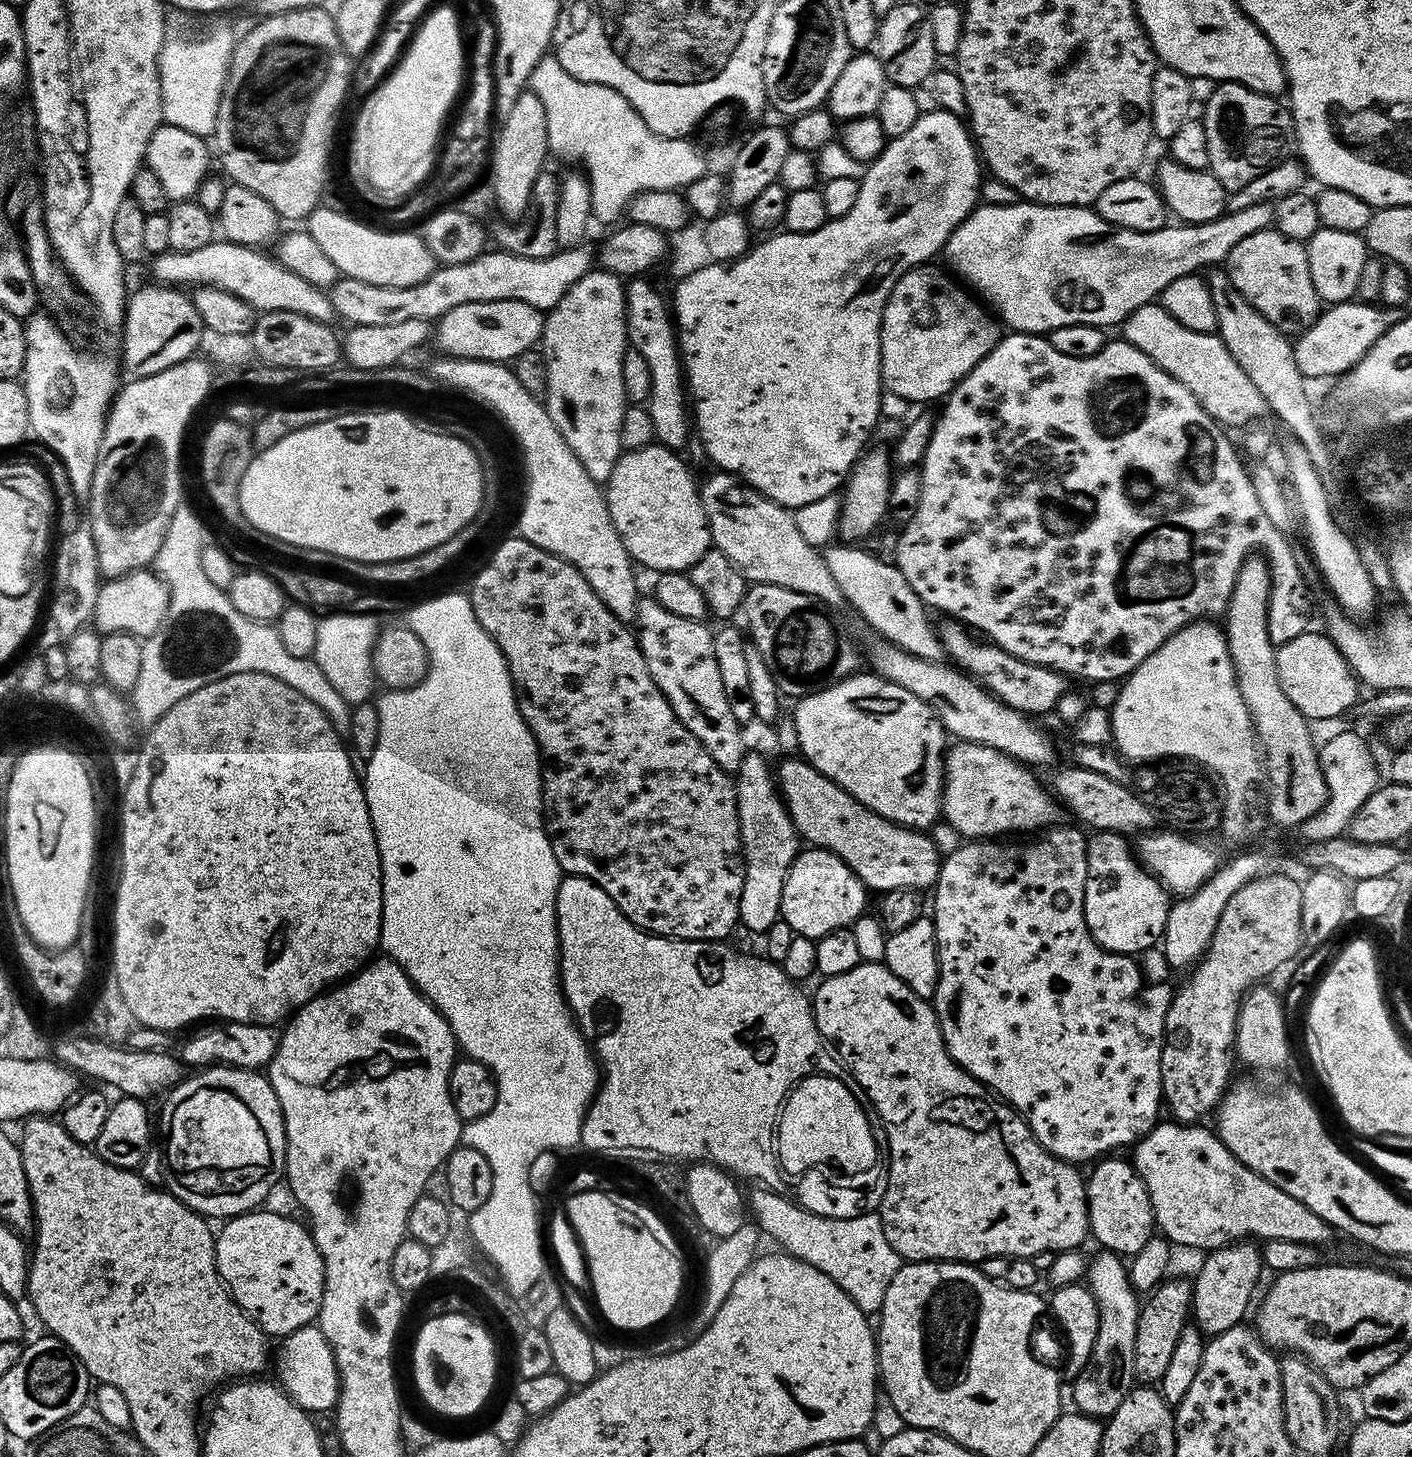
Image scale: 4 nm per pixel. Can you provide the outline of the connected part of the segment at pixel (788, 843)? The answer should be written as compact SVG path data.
M745 751L740 768L734 774L736 786L736 805L738 806L738 822L740 823L740 846L744 857L744 881L742 882L742 902L740 903L740 923L749 927L750 931L768 932L776 920L781 919L782 886L786 886L786 874L796 861L802 848L802 837L796 831L794 822L784 805L780 794L774 768L760 752Z

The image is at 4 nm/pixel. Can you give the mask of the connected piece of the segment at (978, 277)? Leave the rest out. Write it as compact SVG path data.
M1031 202L1016 203L1020 204L981 203L952 231L950 238L943 246L942 256L948 259L949 266L947 265L947 267L951 269L953 273L960 272L961 277L959 276L959 279L961 281L968 280L969 285L967 284L967 287L971 289L981 301L987 302L990 305L991 311L995 313L1005 325L1007 325L1006 323L1009 324L1007 327L1011 329L1011 331L1030 332L1033 334L1048 334L1058 327L1074 326L1075 324L1093 324L1099 326L1107 326L1106 324L1116 324L1116 326L1123 325L1124 320L1134 310L1138 310L1143 304L1153 303L1153 301L1159 297L1160 292L1166 290L1166 286L1170 286L1170 282L1174 282L1174 278L1182 278L1183 276L1199 273L1209 266L1223 265L1228 259L1230 250L1234 250L1234 246L1238 246L1238 242L1242 242L1242 238L1250 238L1250 234L1258 234L1263 228L1269 227L1269 225L1273 223L1273 205L1271 203L1246 206L1246 210L1238 210L1231 214L1219 216L1217 220L1211 220L1205 224L1184 224L1183 226L1176 226L1180 228L1165 226L1153 232L1135 232L1129 228L1119 228L1117 224L1111 224L1103 220L1099 212L1088 206L1078 208L1062 206L1061 208L1055 208L1049 204L1034 204Z

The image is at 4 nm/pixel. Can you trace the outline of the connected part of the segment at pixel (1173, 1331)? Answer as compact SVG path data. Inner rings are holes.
M1172 1279L1157 1284L1143 1301L1138 1318L1138 1334L1134 1334L1134 1376L1148 1386L1155 1385L1166 1374L1166 1366L1170 1366L1174 1346L1178 1343L1178 1334L1182 1334L1182 1330L1190 1324L1192 1280Z

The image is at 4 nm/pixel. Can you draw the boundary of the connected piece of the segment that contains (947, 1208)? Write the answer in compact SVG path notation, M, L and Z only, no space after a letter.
M861 962L858 966L854 966L854 970L846 970L846 974L834 974L833 976L823 977L819 981L821 984L816 988L816 996L811 997L812 1001L812 1013L816 1019L816 1025L820 1031L821 1036L829 1045L836 1044L836 1052L840 1055L842 1063L848 1067L848 1072L854 1079L860 1083L862 1091L868 1095L868 1100L873 1104L875 1115L880 1116L882 1123L884 1124L884 1135L886 1137L886 1163L888 1169L888 1181L886 1182L885 1194L881 1198L880 1205L878 1207L878 1215L880 1217L880 1229L886 1234L886 1242L890 1242L890 1246L900 1255L905 1261L915 1262L918 1260L955 1260L957 1262L979 1262L986 1258L994 1258L995 1256L1022 1256L1025 1258L1033 1258L1038 1254L1042 1254L1043 1251L1058 1252L1070 1252L1081 1247L1080 1243L1085 1239L1086 1241L1090 1236L1090 1229L1088 1227L1088 1190L1086 1187L1085 1177L1080 1176L1081 1169L1077 1165L1068 1163L1067 1160L1059 1160L1056 1156L1051 1156L1045 1148L1043 1148L1038 1141L1036 1141L1036 1135L1028 1129L1028 1124L1024 1120L1023 1116L1012 1107L1011 1104L1000 1099L999 1096L993 1094L989 1088L982 1082L978 1082L973 1078L967 1070L960 1068L954 1062L954 1058L950 1058L950 1054L946 1050L946 1042L942 1038L942 1030L940 1029L940 1023L936 1020L935 1007L925 997L914 994L914 990L910 990L910 986L906 986L906 982L902 982L902 978L898 978L893 972L887 968L885 964L881 963L865 963Z

